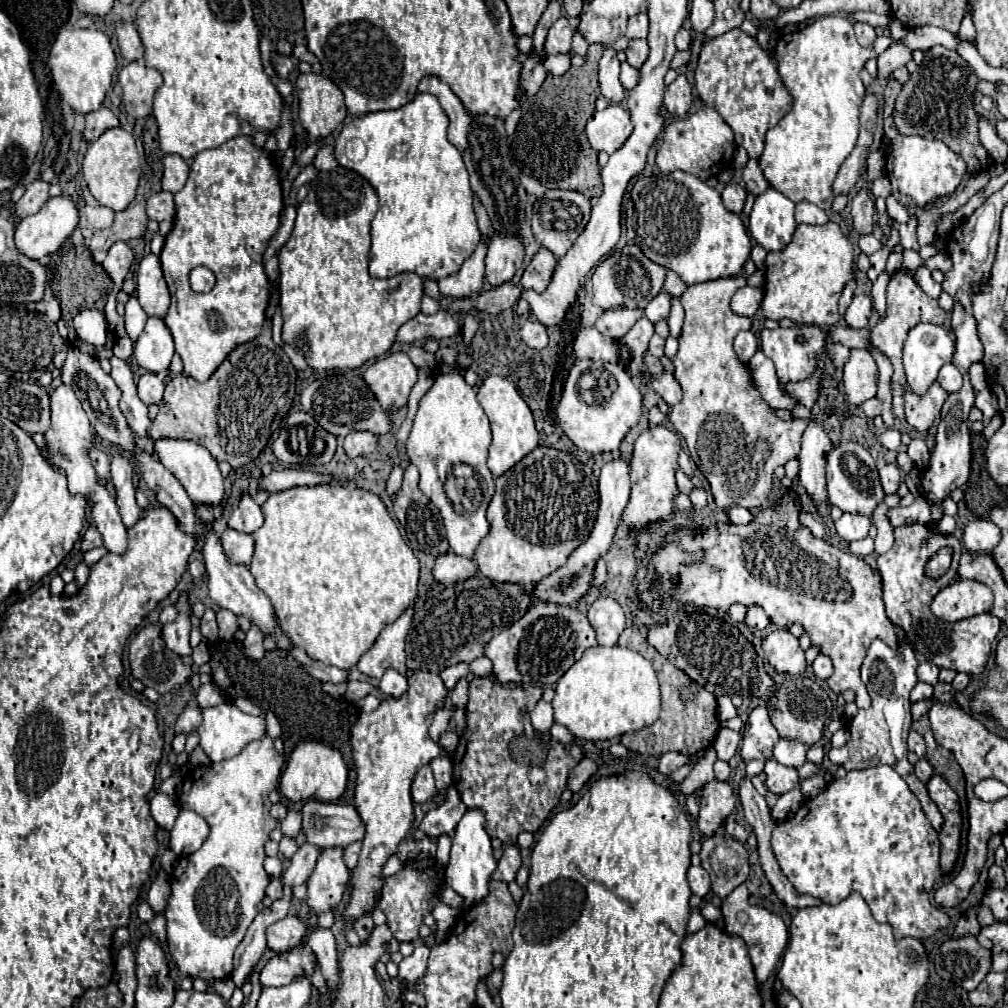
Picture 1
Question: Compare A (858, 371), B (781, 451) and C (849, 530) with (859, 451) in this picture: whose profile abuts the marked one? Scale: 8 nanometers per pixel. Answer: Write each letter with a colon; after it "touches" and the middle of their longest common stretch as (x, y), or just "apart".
A: apart
B: apart
C: touches (857, 513)

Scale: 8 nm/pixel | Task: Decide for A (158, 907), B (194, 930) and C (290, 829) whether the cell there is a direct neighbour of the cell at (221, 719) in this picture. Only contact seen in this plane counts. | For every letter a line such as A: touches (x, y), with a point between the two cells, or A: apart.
A: apart
B: touches (240, 749)
C: apart

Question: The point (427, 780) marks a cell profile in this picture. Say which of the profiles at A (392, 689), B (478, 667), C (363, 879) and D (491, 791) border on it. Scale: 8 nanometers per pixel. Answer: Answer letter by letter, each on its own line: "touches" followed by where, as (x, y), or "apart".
A: apart
B: apart
C: touches (413, 780)
D: apart

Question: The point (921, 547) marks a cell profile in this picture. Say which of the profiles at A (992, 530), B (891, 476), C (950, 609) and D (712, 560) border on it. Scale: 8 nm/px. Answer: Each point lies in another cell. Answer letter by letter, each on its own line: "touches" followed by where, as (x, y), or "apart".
A: touches (961, 543)
B: apart
C: touches (949, 620)
D: touches (883, 600)

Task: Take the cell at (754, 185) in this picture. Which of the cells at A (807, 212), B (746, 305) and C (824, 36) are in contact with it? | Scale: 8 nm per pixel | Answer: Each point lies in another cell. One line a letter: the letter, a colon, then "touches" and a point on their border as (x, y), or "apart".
A: apart
B: apart
C: touches (763, 172)

